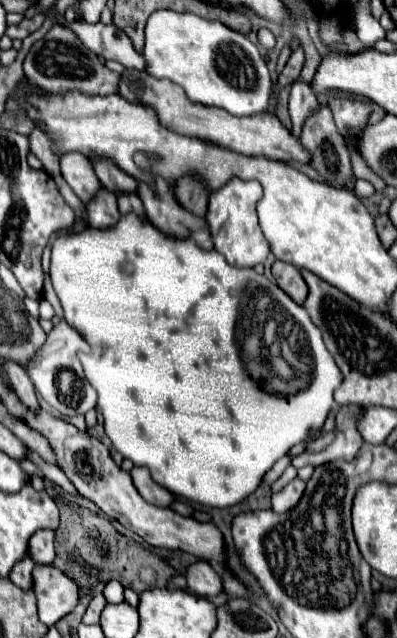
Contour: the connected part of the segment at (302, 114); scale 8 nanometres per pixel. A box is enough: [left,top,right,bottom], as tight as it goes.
[288,82,320,140]

